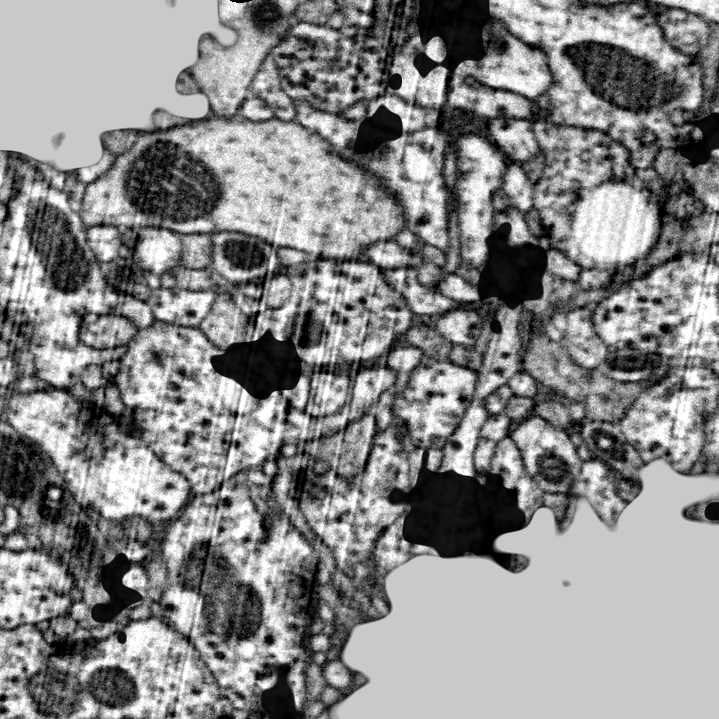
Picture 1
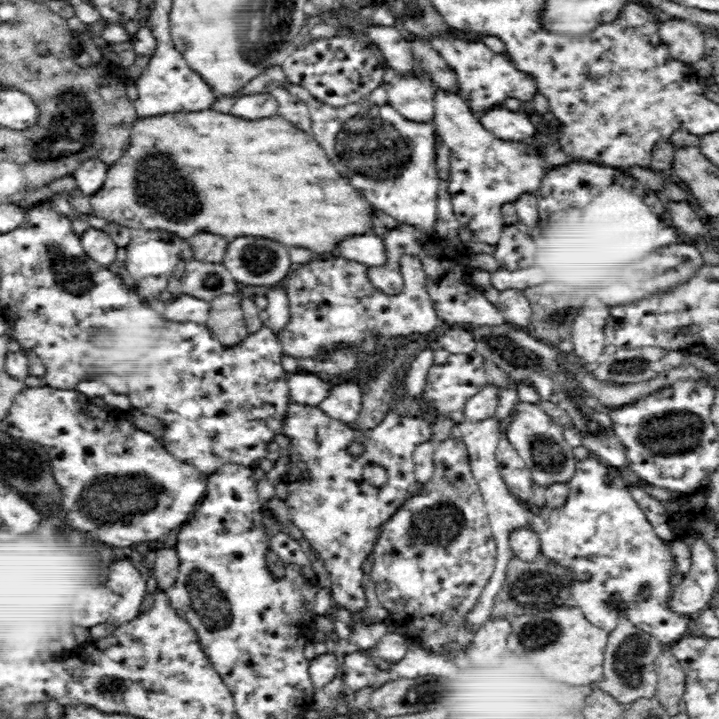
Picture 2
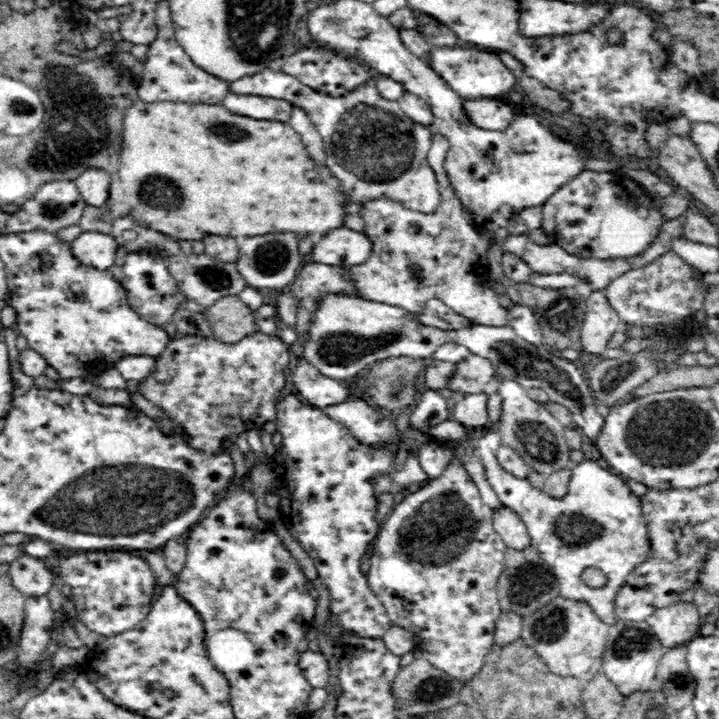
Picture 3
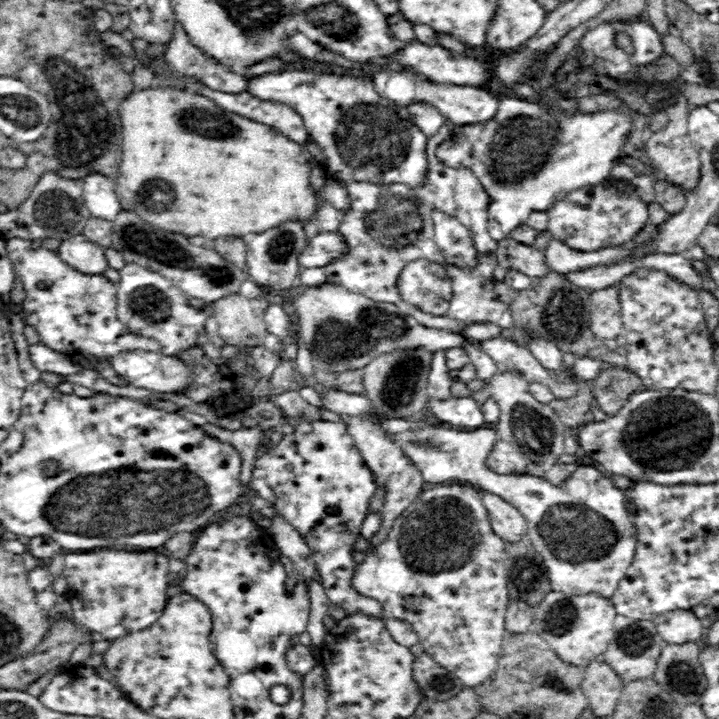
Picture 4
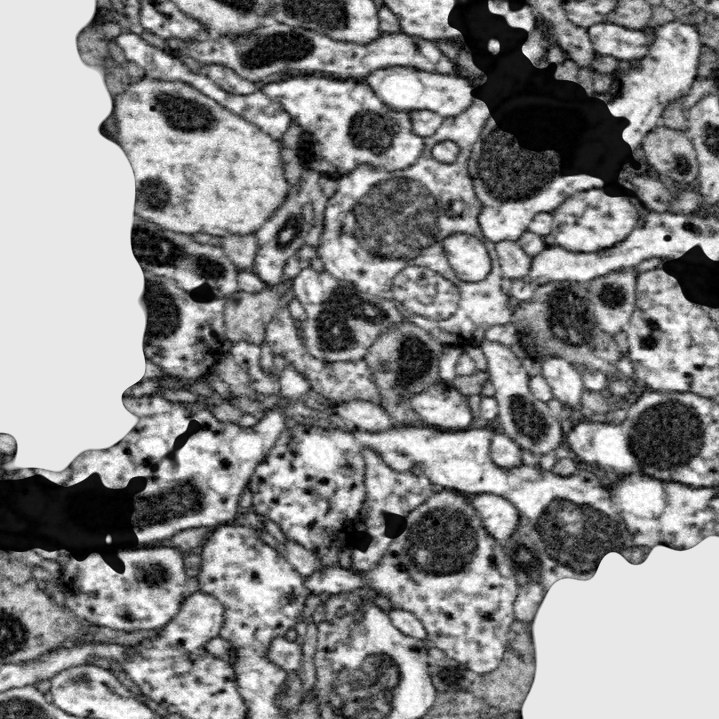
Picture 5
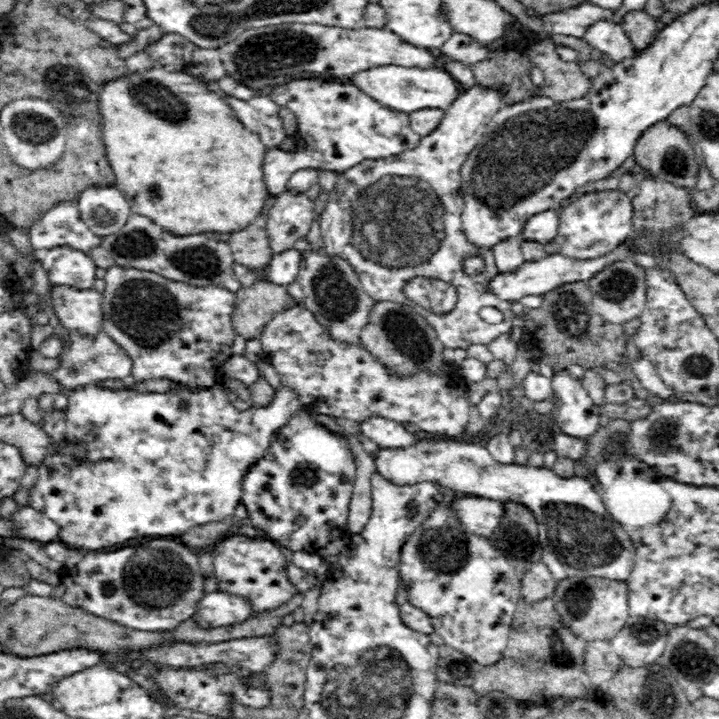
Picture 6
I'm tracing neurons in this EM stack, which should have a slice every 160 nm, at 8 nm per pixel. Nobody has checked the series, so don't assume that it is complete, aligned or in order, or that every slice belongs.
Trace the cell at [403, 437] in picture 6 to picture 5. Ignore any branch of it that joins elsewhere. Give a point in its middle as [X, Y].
[364, 414]

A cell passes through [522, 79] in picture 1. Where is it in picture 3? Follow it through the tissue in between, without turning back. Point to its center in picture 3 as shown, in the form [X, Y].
[469, 72]

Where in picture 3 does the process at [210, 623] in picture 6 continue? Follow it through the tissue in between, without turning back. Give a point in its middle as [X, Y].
[161, 669]

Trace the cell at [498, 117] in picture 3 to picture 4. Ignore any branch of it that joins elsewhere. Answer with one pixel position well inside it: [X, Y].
[463, 105]

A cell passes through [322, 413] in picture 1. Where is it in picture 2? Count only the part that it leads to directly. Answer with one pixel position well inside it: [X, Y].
[344, 403]

